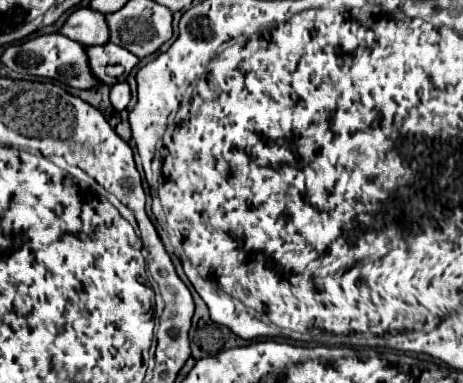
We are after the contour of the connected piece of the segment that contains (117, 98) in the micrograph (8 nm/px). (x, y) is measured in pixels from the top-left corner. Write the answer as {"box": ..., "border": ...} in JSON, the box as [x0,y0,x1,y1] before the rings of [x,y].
{"box":[111,83,131,111],"border":[[[115,83],[111,87],[111,103],[115,111],[123,111],[131,101],[131,89],[127,83]]]}

